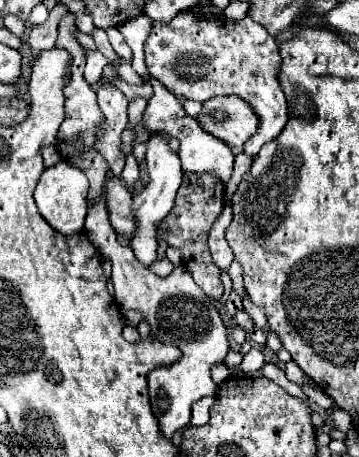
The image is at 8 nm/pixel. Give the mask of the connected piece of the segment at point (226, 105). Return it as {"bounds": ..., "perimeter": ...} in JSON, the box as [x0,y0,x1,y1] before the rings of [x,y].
{"bounds":[197,96,257,146],"perimeter":[[[217,96],[205,102],[197,116],[203,130],[221,138],[229,146],[243,146],[257,132],[257,116],[239,96]]]}

